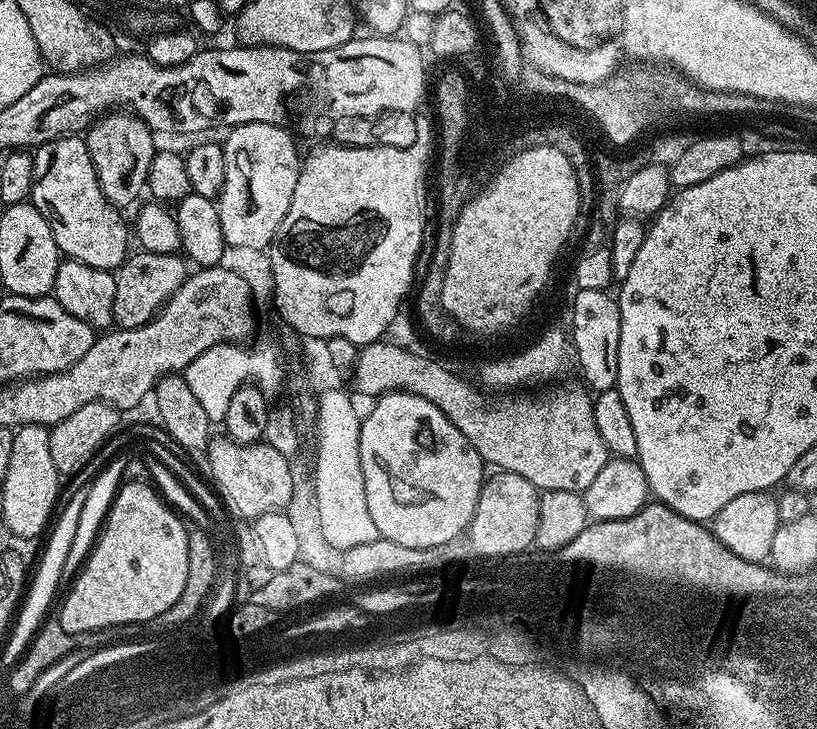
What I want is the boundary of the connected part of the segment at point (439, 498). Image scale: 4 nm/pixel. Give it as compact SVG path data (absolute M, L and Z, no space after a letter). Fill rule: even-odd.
M386 392L375 397L372 409L360 421L360 457L362 458L362 474L366 482L366 506L370 506L370 518L374 518L374 526L378 526L381 537L401 546L414 548L430 548L442 544L440 538L440 508L452 508L448 520L454 522L454 512L470 512L478 506L480 491L486 479L484 460L470 446L470 442L434 406L434 402L426 402L413 392Z

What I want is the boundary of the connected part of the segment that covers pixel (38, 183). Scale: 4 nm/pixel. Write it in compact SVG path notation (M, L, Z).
M79 135L64 136L35 149L34 182L30 202L50 222L54 242L67 259L86 262L105 270L116 270L130 255L130 228L124 225L121 209L115 208L98 186L90 150Z

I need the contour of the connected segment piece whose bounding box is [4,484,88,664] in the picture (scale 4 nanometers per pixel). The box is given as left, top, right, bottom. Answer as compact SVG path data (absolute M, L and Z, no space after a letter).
M81 484L81 486L71 494L66 504L64 505L63 503L61 505L53 521L51 530L49 531L49 534L51 534L46 542L40 562L34 572L33 578L31 575L29 579L22 603L17 609L15 618L6 636L8 641L14 644L13 648L7 648L5 653L4 661L8 664L18 662L25 653L28 645L30 645L31 641L34 639L34 635L36 635L44 619L47 617L50 610L48 608L51 606L57 590L60 590L62 568L64 568L64 561L66 561L71 543L74 540L80 512L86 501L87 490L87 485Z

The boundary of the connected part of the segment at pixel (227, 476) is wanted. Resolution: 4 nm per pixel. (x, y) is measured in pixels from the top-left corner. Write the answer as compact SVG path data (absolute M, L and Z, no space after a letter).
M220 434L209 440L206 459L208 459L208 468L212 471L210 480L219 497L219 503L224 508L228 507L234 515L241 516L245 522L257 520L267 512L279 512L289 507L287 504L291 502L292 495L296 492L296 484L292 481L292 468L288 465L289 457L279 452L273 444L267 442L239 444L229 439L227 435Z

